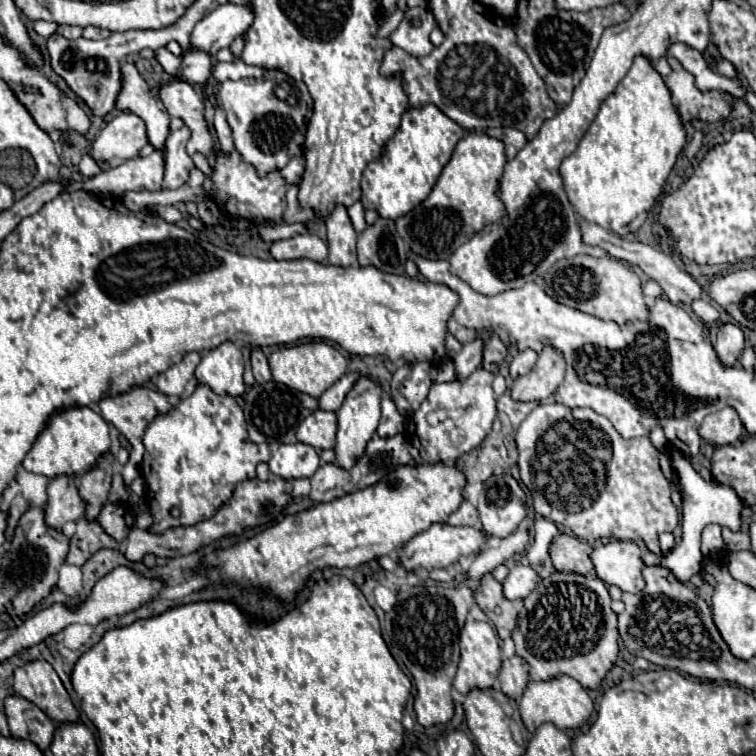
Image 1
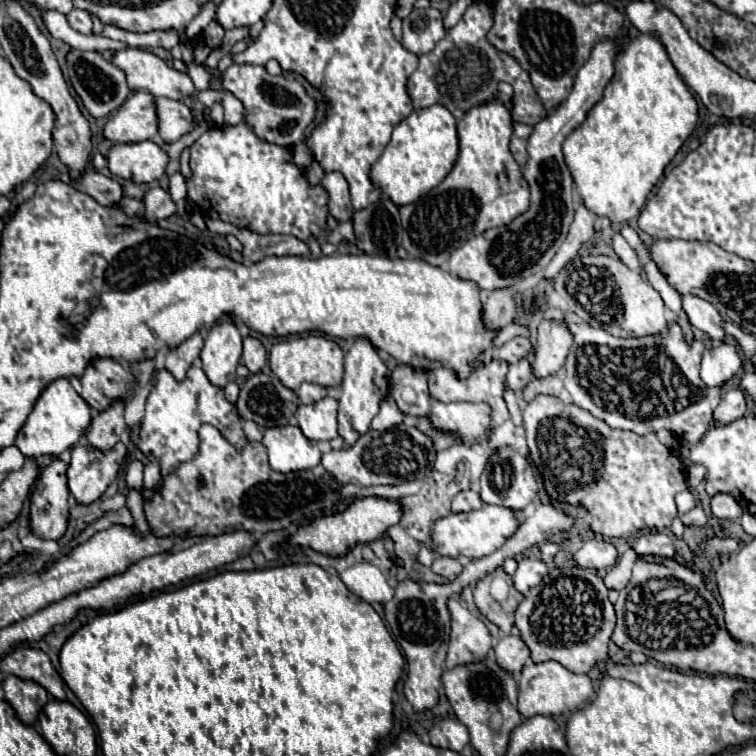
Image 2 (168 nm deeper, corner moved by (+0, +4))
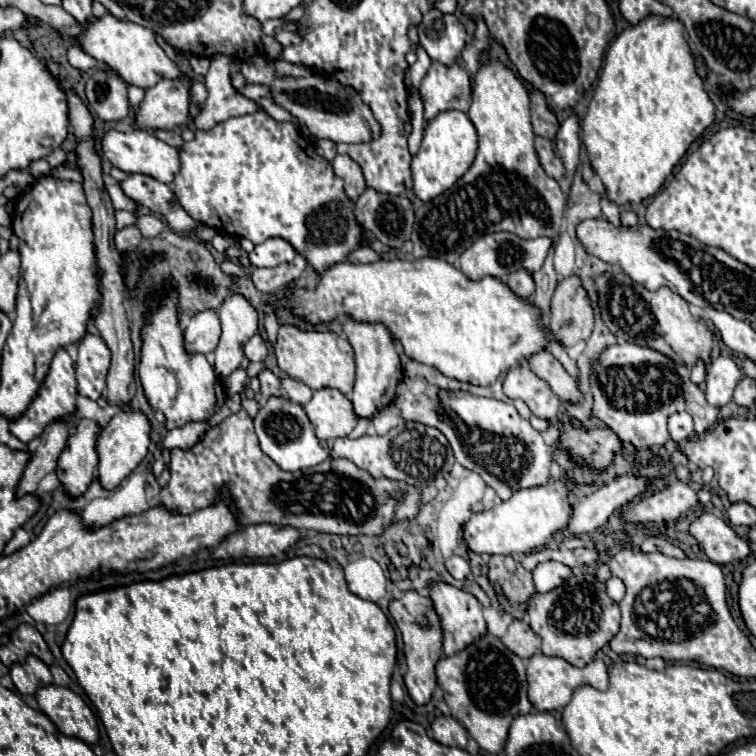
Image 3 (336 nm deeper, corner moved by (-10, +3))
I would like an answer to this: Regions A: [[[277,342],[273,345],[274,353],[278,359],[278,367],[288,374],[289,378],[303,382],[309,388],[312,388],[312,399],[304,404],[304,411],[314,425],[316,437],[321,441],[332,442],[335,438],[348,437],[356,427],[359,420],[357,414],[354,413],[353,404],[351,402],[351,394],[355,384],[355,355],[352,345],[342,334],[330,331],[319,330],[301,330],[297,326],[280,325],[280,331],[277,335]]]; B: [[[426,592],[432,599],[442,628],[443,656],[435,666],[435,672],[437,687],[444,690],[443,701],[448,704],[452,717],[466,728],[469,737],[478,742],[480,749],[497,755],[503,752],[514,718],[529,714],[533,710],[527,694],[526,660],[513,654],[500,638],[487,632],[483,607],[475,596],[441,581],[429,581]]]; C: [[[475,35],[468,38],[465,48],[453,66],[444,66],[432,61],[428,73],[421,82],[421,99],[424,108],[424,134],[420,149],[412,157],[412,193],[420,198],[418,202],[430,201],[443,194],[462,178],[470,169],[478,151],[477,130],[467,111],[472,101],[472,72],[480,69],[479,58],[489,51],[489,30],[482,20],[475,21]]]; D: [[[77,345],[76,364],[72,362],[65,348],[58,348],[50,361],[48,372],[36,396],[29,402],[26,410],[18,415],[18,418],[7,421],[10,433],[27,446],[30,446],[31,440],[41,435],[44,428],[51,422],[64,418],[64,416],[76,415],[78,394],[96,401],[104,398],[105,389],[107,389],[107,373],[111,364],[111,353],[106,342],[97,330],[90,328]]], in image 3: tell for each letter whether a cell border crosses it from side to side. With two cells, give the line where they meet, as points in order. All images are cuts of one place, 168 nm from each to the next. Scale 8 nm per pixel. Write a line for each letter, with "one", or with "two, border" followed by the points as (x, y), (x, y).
A: two, border (313, 391), (324, 386), (335, 387), (349, 398)
B: two, border (486, 630), (458, 652), (443, 655)
C: two, border (466, 113), (458, 109), (446, 109), (440, 111), (425, 123)
D: two, border (75, 364), (75, 388), (78, 393)

